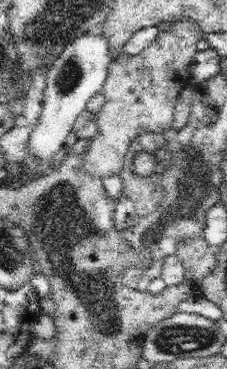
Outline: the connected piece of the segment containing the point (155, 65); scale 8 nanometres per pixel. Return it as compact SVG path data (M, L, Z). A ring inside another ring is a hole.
M180 19L171 23L167 31L160 31L156 40L147 46L140 54L134 56L126 53L120 54L109 64L107 77L101 91L105 97L103 108L95 116L97 119L97 134L92 138L86 154L82 155L83 166L93 178L102 180L122 172L124 156L132 141L145 133L163 134L172 128L174 112L180 90L191 84L191 74L184 74L189 70L190 62L198 50L196 46L204 39L205 32L198 27L198 23L190 19Z

